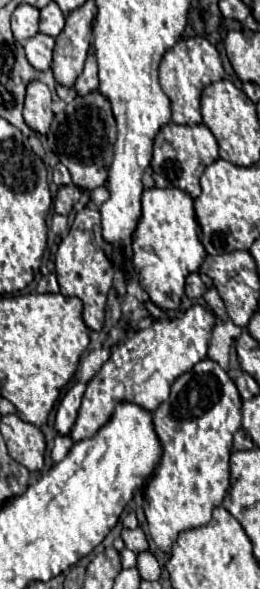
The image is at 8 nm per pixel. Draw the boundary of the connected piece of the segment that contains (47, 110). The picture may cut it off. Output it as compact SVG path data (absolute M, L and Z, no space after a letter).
M30 80L26 86L24 120L32 130L36 130L40 134L48 132L50 122L54 118L54 112L50 106L52 106L52 98L50 98L48 86L40 80Z

